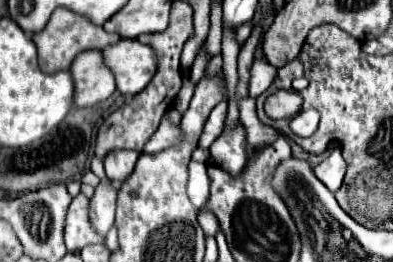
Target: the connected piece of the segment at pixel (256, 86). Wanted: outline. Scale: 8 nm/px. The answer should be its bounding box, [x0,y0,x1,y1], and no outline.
[248,59,278,99]

